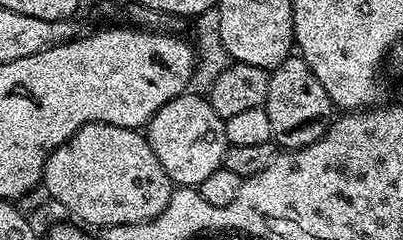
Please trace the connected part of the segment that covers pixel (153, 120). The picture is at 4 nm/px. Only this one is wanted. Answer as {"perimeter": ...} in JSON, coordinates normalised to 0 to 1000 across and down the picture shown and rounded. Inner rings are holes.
{"perimeter":[[[447,383],[409,450],[390,450],[360,529],[365,596],[380,617],[400,700],[444,783],[489,783],[529,717],[551,700],[563,629],[558,500],[529,467],[521,421],[501,388]]]}

